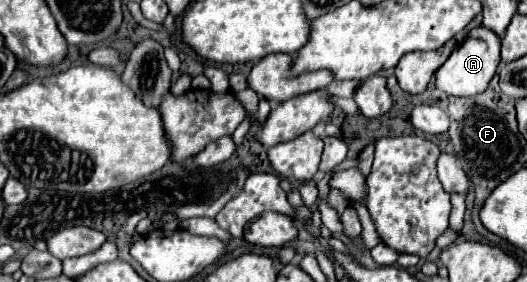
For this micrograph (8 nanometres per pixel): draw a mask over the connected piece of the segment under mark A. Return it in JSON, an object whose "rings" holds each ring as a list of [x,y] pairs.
{"rings":[[[494,32],[468,36],[436,72],[436,88],[448,96],[474,96],[486,88],[500,64],[500,38]]]}

